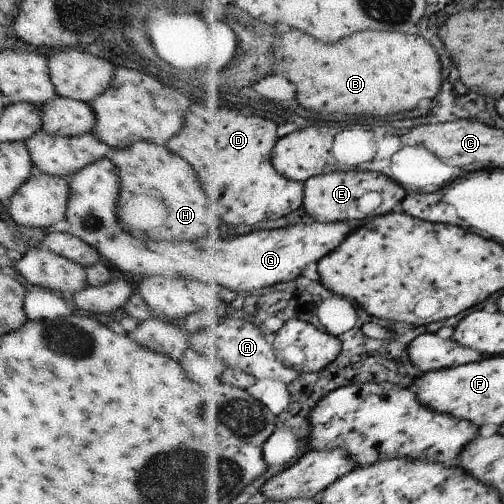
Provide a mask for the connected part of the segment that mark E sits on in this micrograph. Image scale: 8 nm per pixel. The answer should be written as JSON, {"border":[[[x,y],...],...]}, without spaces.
{"border":[[[336,171],[312,177],[306,186],[303,206],[310,216],[323,223],[350,222],[356,219],[365,222],[370,216],[374,218],[392,212],[409,195],[407,187],[377,171]]]}

